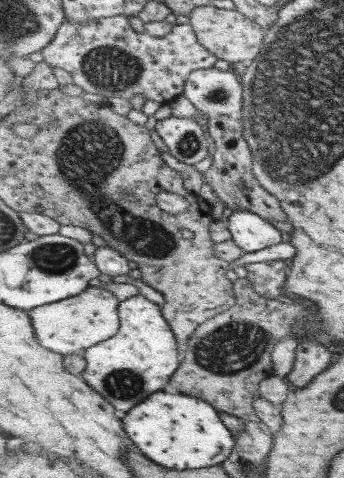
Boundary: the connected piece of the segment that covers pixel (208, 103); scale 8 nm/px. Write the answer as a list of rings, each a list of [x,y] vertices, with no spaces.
[[[198,69],[186,81],[183,95],[208,116],[206,120],[223,115],[239,118],[244,106],[243,85],[241,74],[233,70]]]

